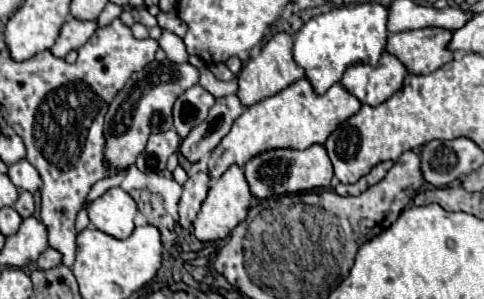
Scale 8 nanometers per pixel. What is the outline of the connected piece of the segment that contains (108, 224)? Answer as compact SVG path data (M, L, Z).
M110 188L88 208L90 222L114 238L128 238L132 234L136 214L138 206L134 198L122 188Z

